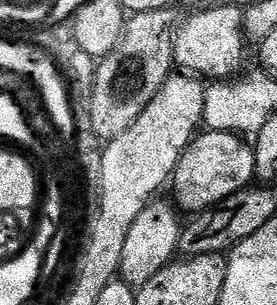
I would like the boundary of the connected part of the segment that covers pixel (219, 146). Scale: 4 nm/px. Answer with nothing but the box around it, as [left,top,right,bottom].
[174,130,256,210]

